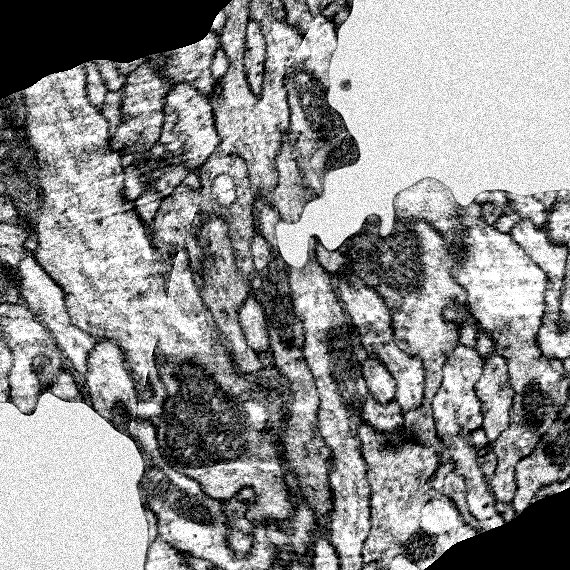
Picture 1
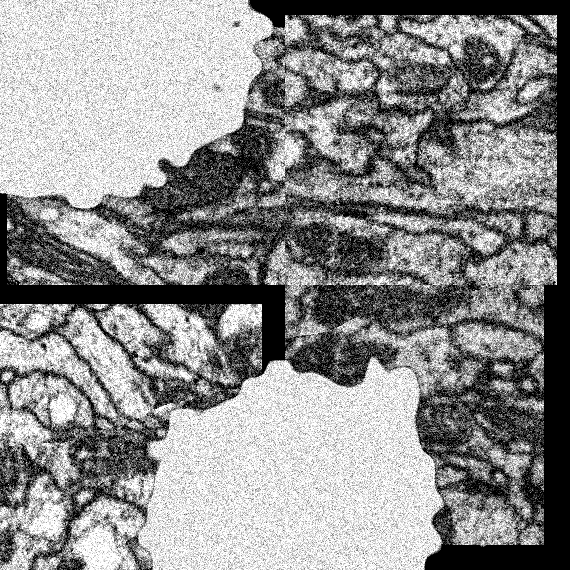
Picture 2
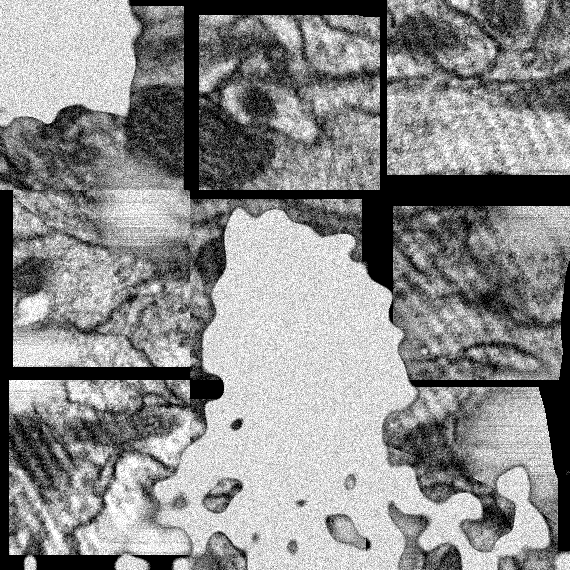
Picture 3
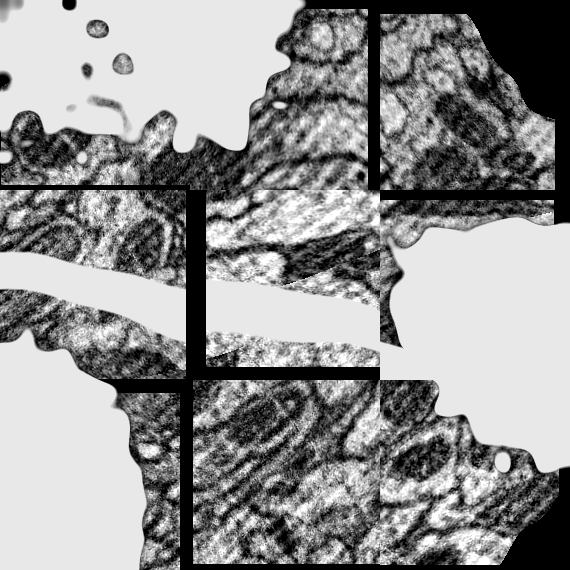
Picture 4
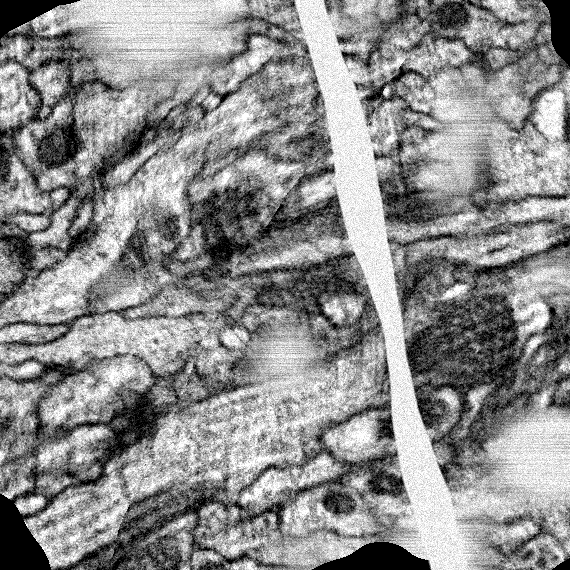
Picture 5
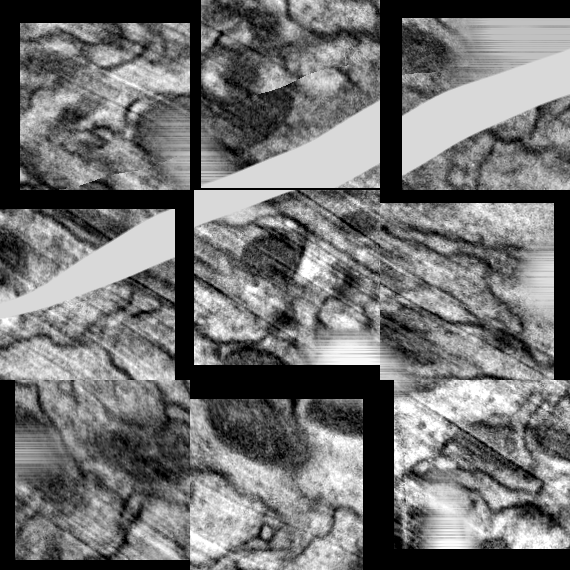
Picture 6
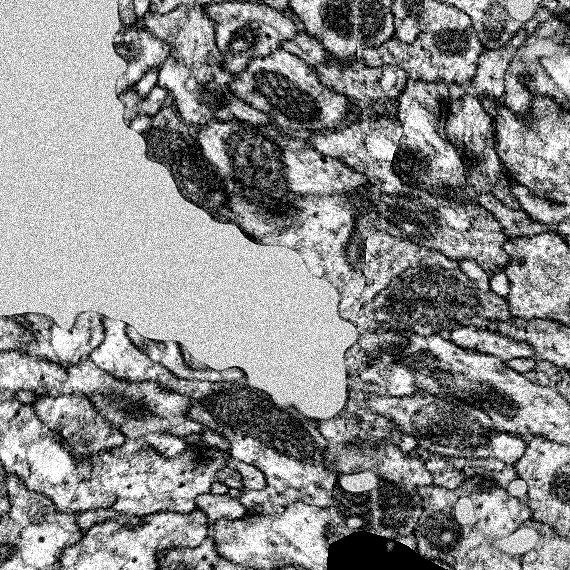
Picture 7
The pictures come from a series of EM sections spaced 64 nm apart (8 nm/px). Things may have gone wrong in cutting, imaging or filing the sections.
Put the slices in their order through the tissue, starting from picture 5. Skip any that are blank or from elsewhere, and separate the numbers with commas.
5, 1, 3, 6, 2, 4, 7

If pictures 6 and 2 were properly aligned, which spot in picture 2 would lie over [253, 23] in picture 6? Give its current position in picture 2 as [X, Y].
[264, 87]

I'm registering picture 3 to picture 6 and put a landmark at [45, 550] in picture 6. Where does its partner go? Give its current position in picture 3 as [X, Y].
[32, 525]

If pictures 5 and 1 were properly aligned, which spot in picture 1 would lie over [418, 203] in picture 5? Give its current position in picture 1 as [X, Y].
[348, 364]

